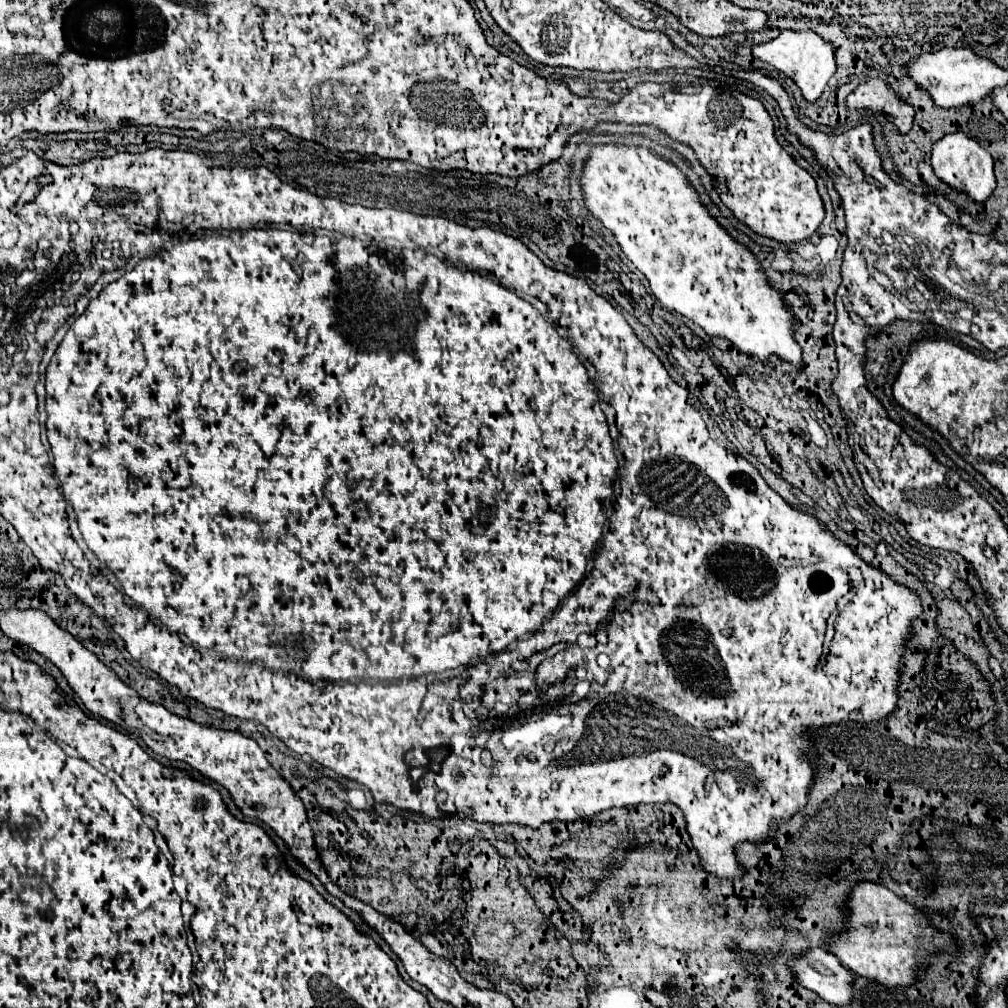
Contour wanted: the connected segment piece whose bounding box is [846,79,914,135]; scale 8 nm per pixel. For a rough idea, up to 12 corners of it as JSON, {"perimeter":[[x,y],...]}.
{"perimeter":[[868,79],[846,97],[852,111],[884,113],[902,135],[914,109],[882,79]]}

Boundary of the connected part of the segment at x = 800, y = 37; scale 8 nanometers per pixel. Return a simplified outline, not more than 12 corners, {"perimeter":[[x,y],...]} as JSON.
{"perimeter":[[782,31],[752,55],[816,101],[836,71],[814,31]]}

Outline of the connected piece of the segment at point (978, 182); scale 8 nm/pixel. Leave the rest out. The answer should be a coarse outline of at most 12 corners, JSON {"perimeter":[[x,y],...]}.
{"perimeter":[[964,133],[932,147],[932,169],[984,203],[996,187],[990,153]]}

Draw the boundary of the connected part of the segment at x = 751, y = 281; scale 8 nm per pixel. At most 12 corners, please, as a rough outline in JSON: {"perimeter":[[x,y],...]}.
{"perimeter":[[598,145],[588,211],[666,309],[798,367],[796,319],[678,167]]}

